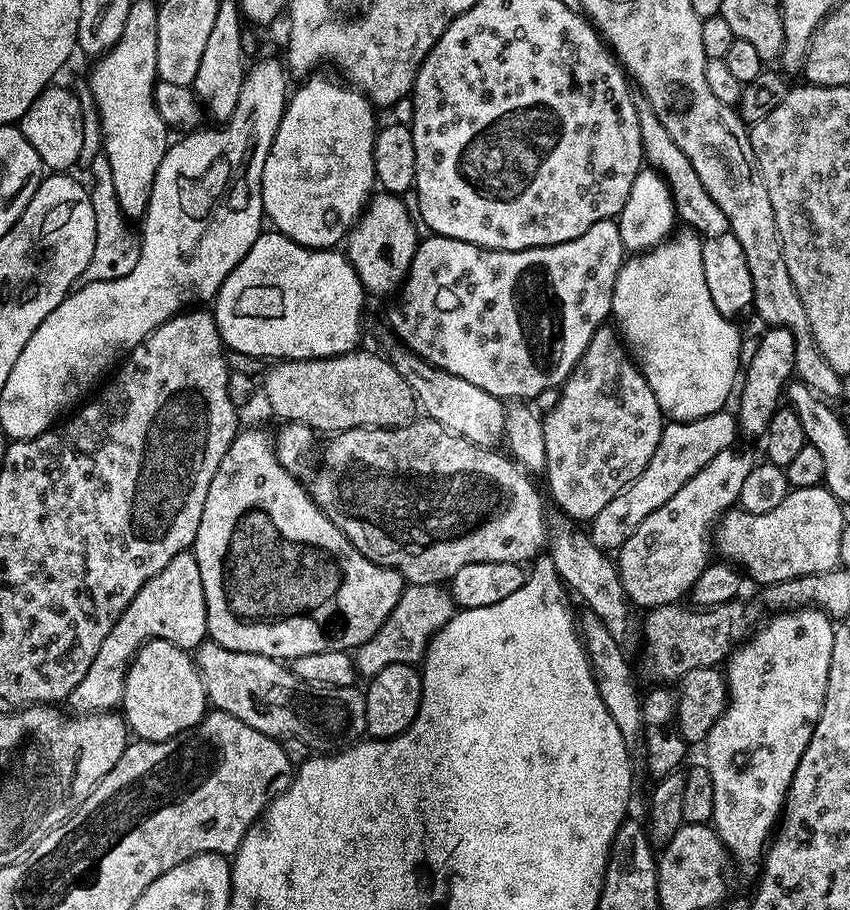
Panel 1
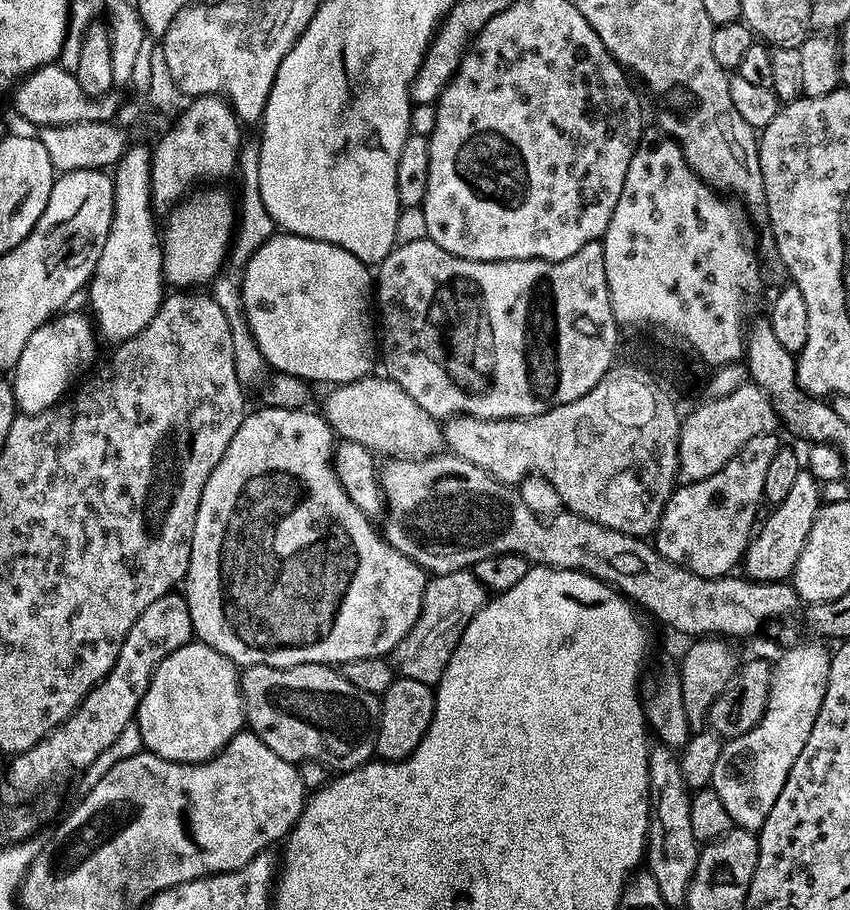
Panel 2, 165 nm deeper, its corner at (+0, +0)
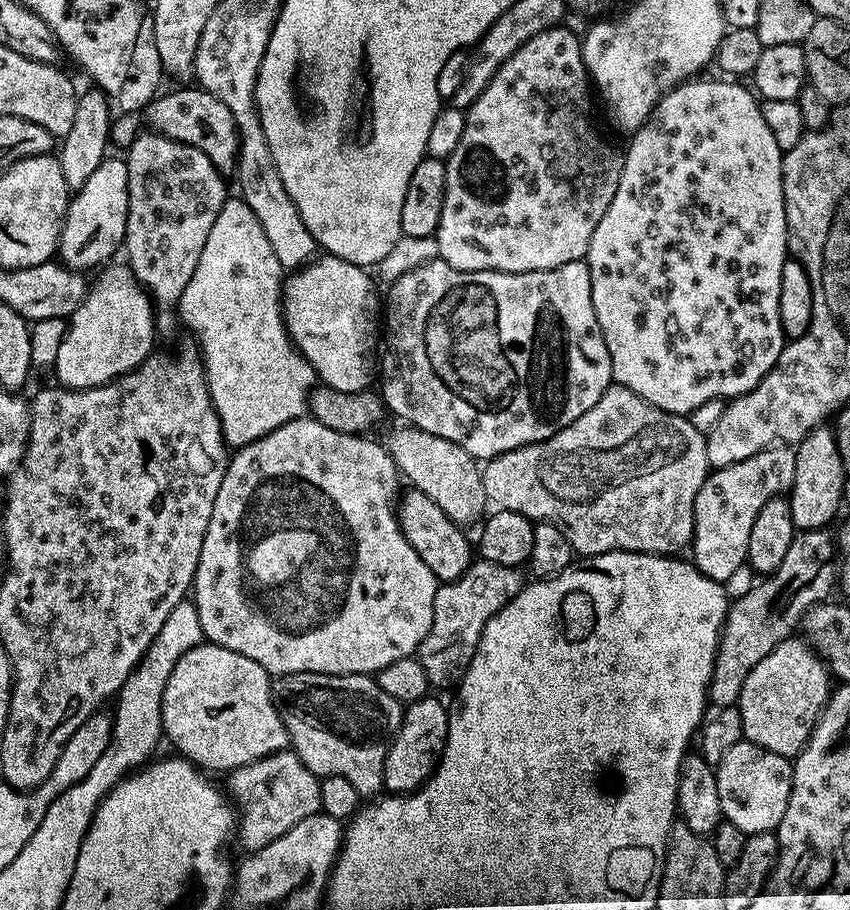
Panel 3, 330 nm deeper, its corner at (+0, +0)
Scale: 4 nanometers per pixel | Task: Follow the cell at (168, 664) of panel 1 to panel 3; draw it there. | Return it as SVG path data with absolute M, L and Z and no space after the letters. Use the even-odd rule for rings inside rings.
M202 642L182 658L170 670L166 690L162 694L163 735L173 744L175 751L185 760L209 773L227 774L234 768L241 768L255 760L266 758L275 752L283 752L289 747L288 731L272 701L273 677L254 658L238 654L217 644Z

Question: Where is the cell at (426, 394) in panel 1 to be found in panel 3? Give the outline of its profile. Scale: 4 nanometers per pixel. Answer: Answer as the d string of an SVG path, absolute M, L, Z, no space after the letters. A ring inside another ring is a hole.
M613 383L612 387L607 388L602 394L602 398L598 398L598 402L594 402L594 406L590 406L590 410L586 410L586 414L582 414L582 418L578 418L574 422L570 422L570 426L558 430L558 434L537 444L524 444L521 448L503 452L487 461L482 468L485 497L491 503L493 500L497 509L505 508L522 514L533 522L554 525L564 535L566 542L570 542L573 553L584 558L597 556L603 552L651 552L653 556L672 556L683 553L680 551L683 548L685 551L692 543L694 498L698 498L698 490L702 490L710 471L706 458L705 433L699 432L688 420L691 419L687 415L658 410L658 406L650 406L650 402L638 398L638 394L634 394L634 390Z

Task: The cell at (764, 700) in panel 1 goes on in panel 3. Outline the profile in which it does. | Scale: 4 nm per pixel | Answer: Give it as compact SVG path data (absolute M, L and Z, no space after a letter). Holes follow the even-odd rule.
M741 742L730 746L726 758L714 768L723 819L745 834L776 829L782 822L782 814L786 814L786 802L790 802L792 765L789 757L779 756L756 744Z

